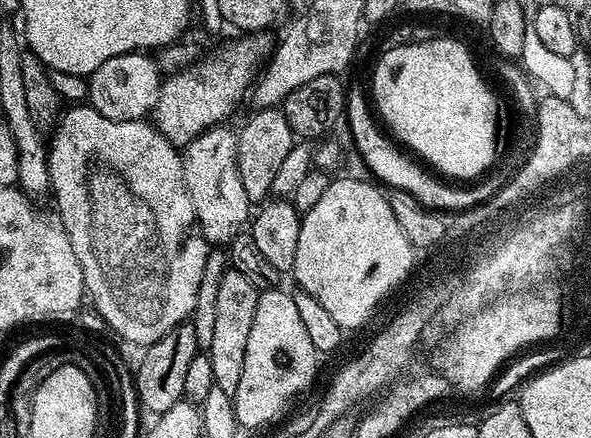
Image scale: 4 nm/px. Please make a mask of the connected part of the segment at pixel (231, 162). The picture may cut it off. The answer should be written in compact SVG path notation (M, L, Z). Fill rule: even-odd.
M229 126L209 128L196 136L191 143L184 145L185 185L195 210L197 225L206 244L225 246L250 223L251 201L243 182L239 178L237 165L237 132Z

